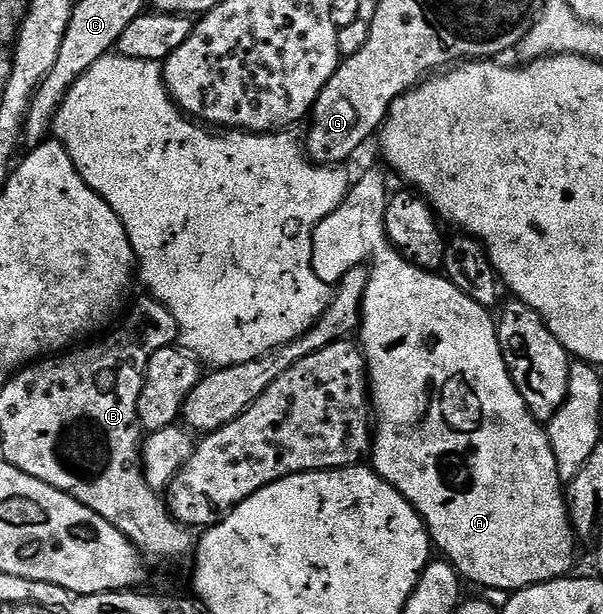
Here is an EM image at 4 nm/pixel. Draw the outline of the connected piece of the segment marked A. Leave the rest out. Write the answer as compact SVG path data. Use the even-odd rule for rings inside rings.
M370 169L355 185L353 182L347 188L346 197L340 203L340 207L336 207L332 215L328 215L320 222L314 232L315 250L322 251L326 244L338 244L338 257L342 261L347 261L345 263L347 266L353 267L369 262L369 257L374 260L372 275L368 279L362 300L362 319L356 330L356 341L362 350L362 357L366 360L370 404L376 418L376 428L372 433L372 458L374 457L372 468L392 487L396 487L396 491L400 491L400 495L404 495L408 503L412 503L412 507L421 515L422 522L430 533L433 548L437 552L439 549L442 552L439 554L449 561L458 576L469 584L471 581L482 589L496 587L517 591L545 581L555 581L557 577L569 577L573 570L570 568L574 565L576 538L574 529L570 526L570 512L566 510L564 483L558 474L556 455L552 455L552 447L546 438L545 428L528 411L520 391L516 391L516 383L512 383L512 375L500 351L495 318L490 318L493 317L491 310L480 307L480 303L468 299L468 295L464 295L464 291L460 291L460 287L453 285L441 272L416 267L392 251L390 242L386 240L386 228L382 222L388 204L387 174L383 173L378 169Z

